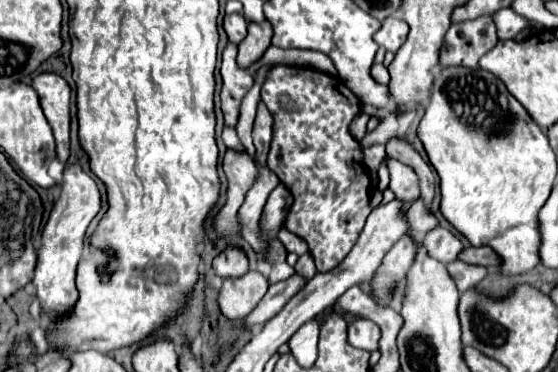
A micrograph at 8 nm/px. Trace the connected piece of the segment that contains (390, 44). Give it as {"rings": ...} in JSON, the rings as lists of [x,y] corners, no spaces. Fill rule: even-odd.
{"rings":[[[389,17],[389,19],[383,21],[381,29],[375,33],[375,41],[381,47],[385,47],[387,51],[393,51],[395,53],[405,43],[407,31],[409,31],[409,27],[407,27],[407,23],[403,19]]]}

